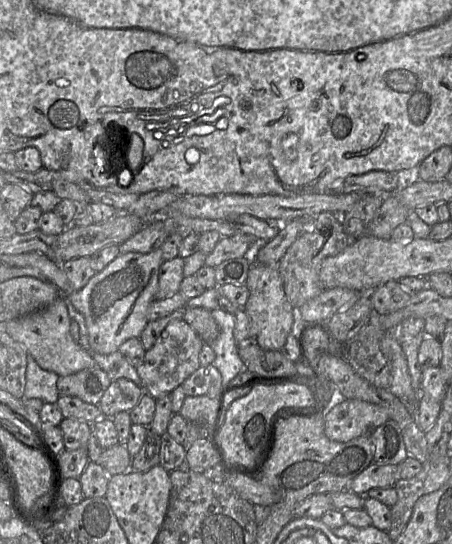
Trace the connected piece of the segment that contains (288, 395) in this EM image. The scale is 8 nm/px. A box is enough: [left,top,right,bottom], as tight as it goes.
[217,383,312,468]

